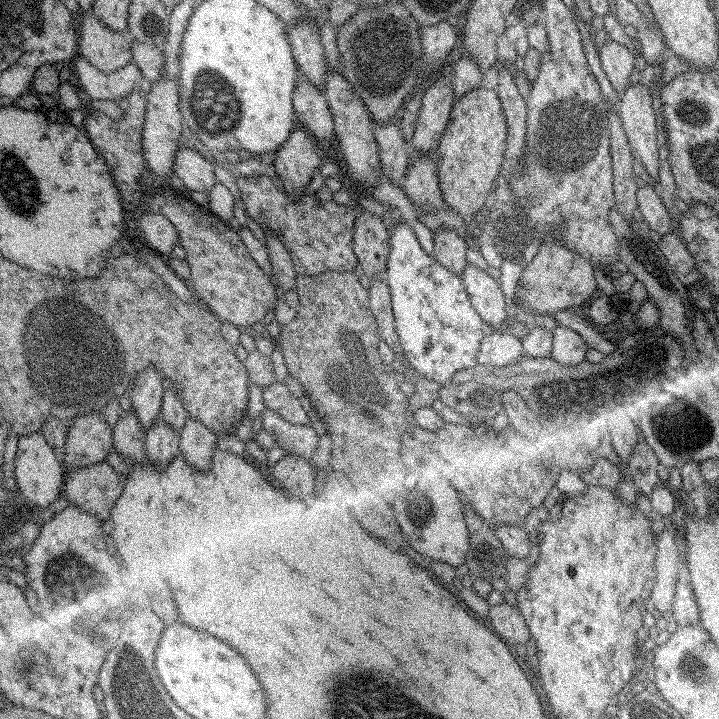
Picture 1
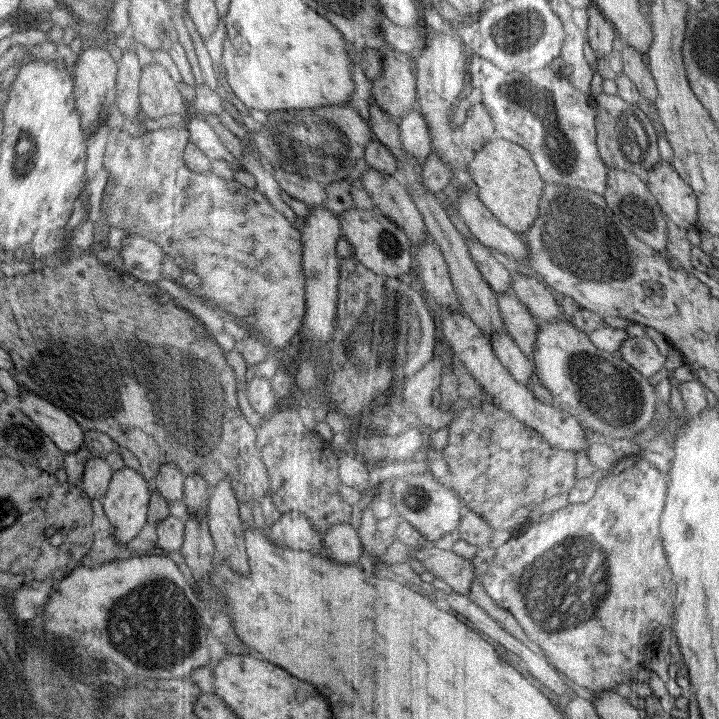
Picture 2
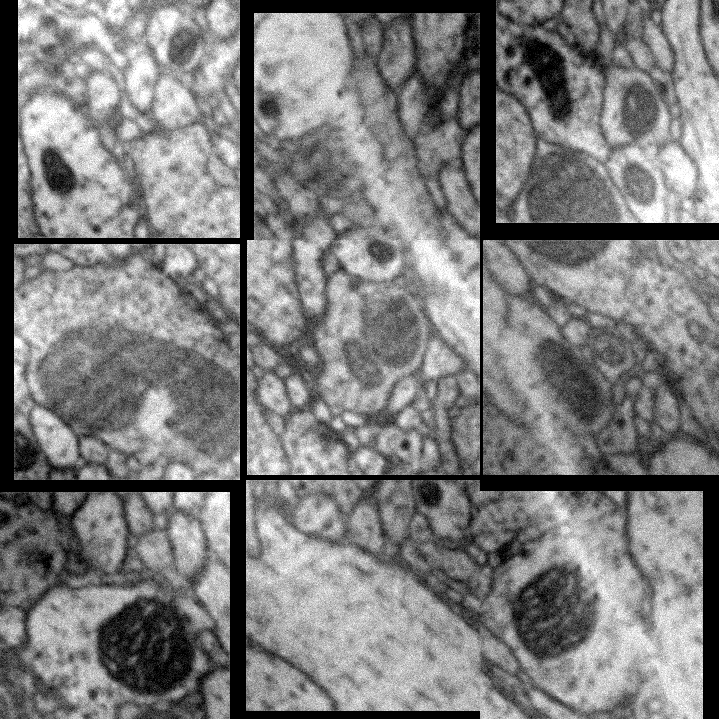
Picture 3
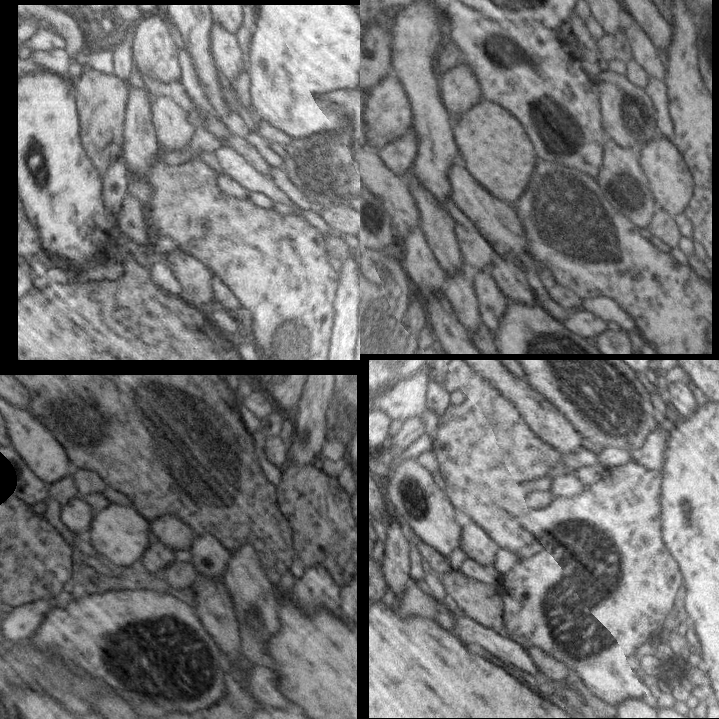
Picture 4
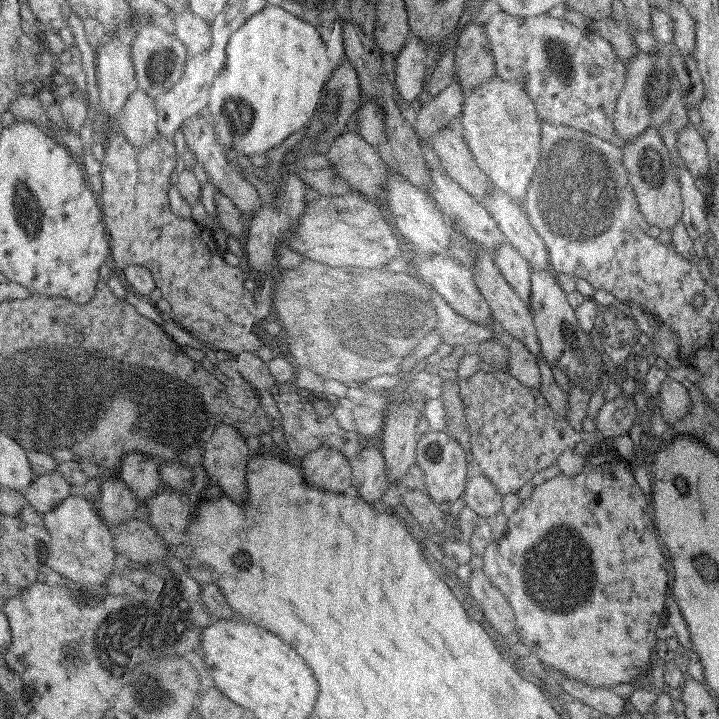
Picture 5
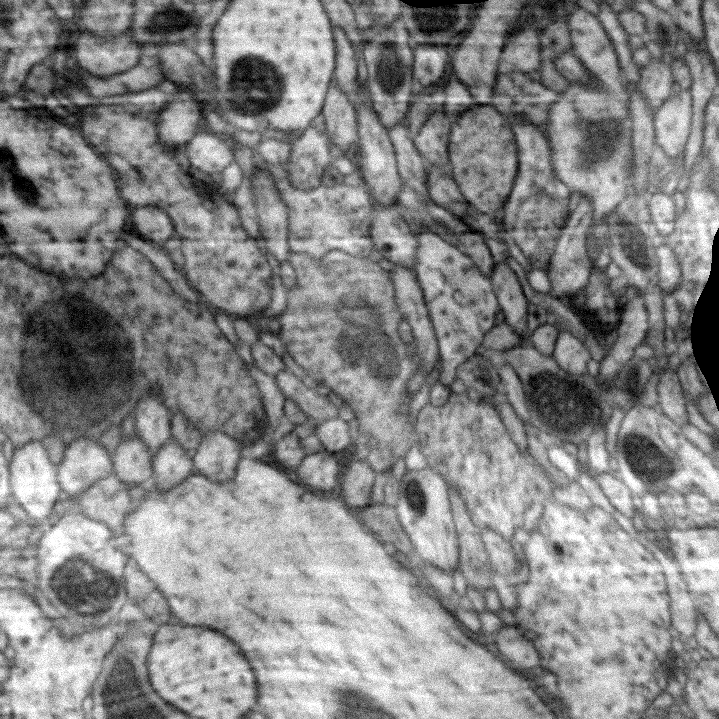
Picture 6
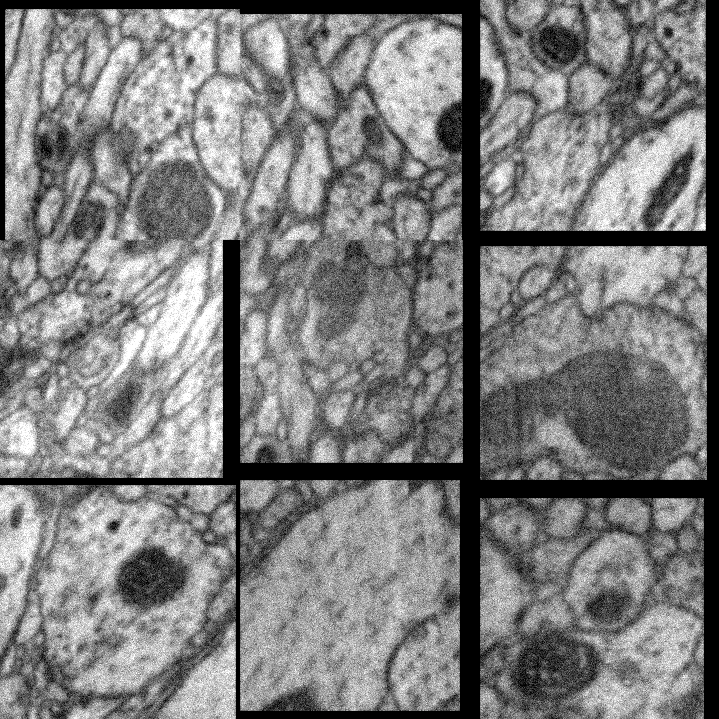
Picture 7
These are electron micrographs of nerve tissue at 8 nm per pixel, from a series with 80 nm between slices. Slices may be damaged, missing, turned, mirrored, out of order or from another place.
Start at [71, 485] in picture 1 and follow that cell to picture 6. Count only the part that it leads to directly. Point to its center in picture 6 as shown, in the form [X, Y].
[105, 500]

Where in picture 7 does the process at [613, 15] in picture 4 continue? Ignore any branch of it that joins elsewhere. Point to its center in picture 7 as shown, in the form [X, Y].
[97, 51]

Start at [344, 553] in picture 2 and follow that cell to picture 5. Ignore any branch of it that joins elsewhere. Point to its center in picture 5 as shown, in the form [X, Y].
[369, 477]

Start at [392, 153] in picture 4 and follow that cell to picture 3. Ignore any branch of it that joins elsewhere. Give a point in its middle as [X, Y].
[436, 146]

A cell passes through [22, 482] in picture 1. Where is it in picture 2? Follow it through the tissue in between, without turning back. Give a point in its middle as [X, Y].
[67, 433]

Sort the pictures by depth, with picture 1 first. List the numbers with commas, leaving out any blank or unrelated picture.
1, 6, 7, 5, 3, 2, 4

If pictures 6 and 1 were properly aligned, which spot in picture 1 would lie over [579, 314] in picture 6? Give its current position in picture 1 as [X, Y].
[582, 313]

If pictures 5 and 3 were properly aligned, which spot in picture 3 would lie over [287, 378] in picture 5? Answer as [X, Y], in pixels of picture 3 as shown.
[301, 407]

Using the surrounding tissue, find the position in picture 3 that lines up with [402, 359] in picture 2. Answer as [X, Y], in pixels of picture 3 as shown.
[401, 356]

